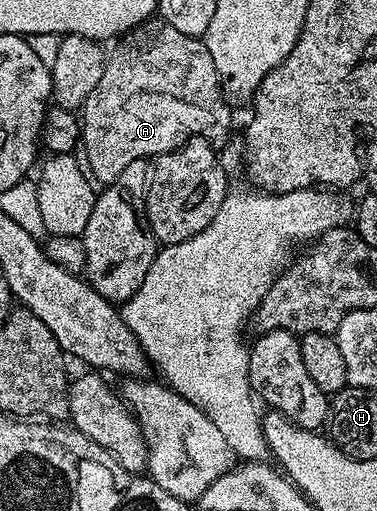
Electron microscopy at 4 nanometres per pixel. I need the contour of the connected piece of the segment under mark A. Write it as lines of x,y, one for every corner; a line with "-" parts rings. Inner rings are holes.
150,18
125,33
113,46
105,61
103,78
99,78
95,90
85,99
79,116
83,152
85,148
83,160
98,185
104,186
119,178
131,162
162,156
164,152
180,148
192,136
201,136
214,146
230,139
230,105
221,91
221,79
204,39
180,33
160,18

